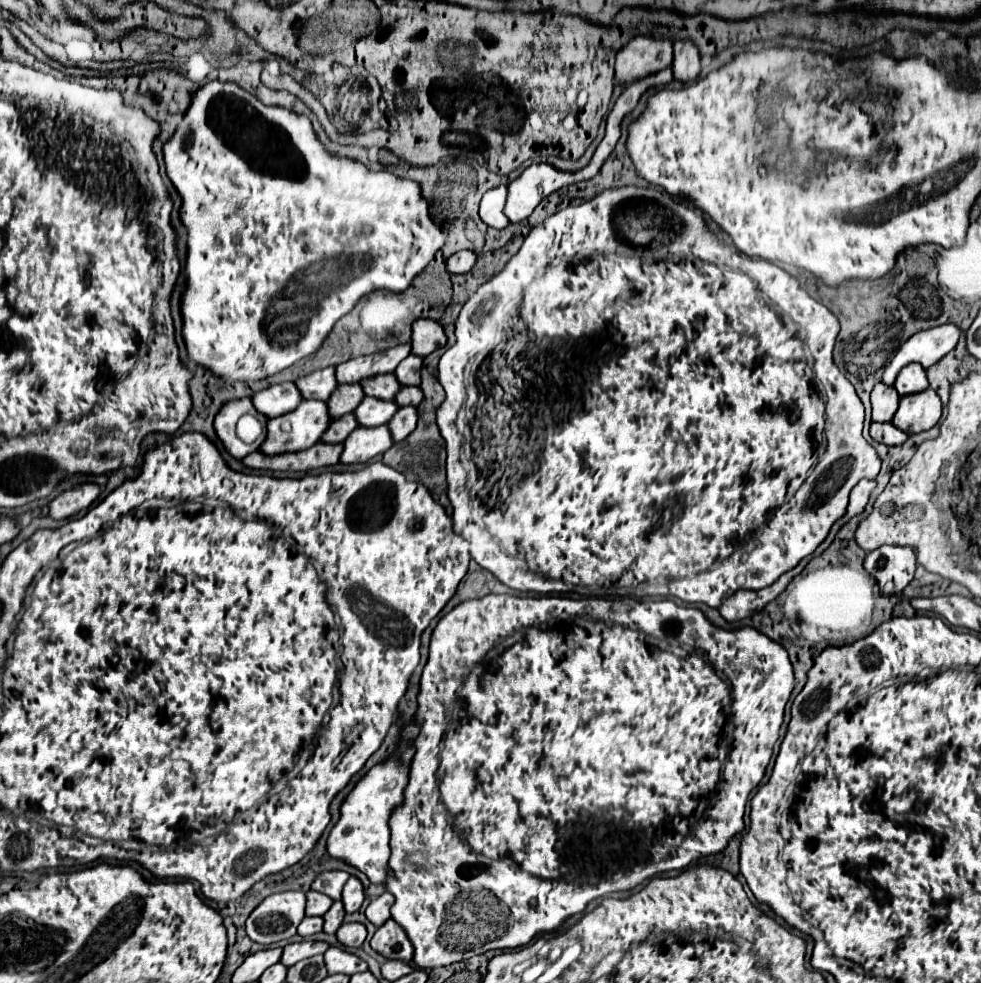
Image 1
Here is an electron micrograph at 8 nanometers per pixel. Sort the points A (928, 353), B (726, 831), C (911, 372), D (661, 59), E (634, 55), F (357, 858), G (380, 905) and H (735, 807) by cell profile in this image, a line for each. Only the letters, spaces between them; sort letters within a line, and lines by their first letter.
A
B H
C
D E
F
G

